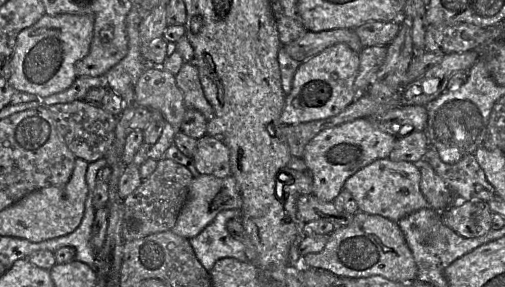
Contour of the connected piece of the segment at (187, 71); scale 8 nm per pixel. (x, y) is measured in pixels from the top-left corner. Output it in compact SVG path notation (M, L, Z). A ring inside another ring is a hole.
M184 62L175 75L175 80L182 92L186 108L200 111L207 120L215 116L213 107L204 95L196 65Z

